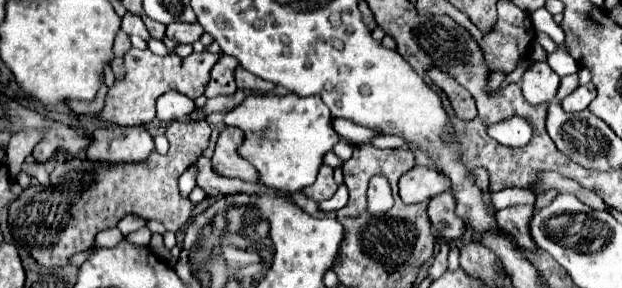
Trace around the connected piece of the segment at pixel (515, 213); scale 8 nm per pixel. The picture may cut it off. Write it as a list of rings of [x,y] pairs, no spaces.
[[[516,204],[516,206],[508,206],[504,210],[498,210],[496,222],[502,230],[510,232],[522,248],[536,248],[530,238],[530,230],[528,230],[528,222],[530,222],[532,214],[534,214],[534,206]]]

